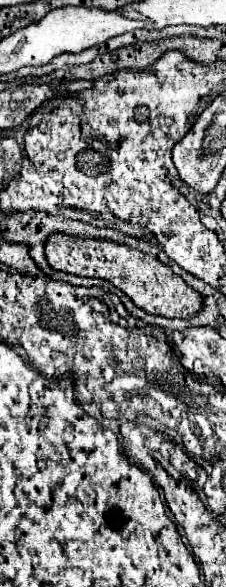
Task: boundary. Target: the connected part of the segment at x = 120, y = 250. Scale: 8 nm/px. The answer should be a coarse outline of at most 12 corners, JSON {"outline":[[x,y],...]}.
{"outline":[[58,232],[52,270],[108,280],[148,314],[192,318],[200,292],[136,248]]}

